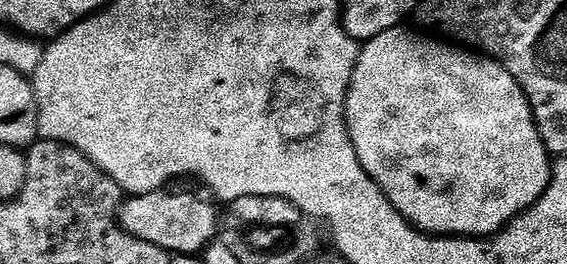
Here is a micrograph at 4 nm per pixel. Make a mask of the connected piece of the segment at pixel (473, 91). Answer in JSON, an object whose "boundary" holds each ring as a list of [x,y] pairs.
{"boundary":[[[402,25],[395,29],[387,29],[387,33],[379,33],[379,37],[368,40],[360,48],[349,92],[345,98],[345,124],[355,153],[365,172],[372,177],[375,185],[379,185],[379,189],[391,201],[393,208],[418,231],[434,237],[492,237],[508,227],[521,212],[528,211],[533,204],[538,203],[545,190],[549,188],[551,156],[541,140],[537,118],[533,115],[529,98],[526,97],[519,81],[515,81],[515,77],[511,77],[507,68],[496,59],[491,59],[476,50],[466,49],[464,46],[430,37],[428,34],[416,35],[407,28],[408,26]]]}

